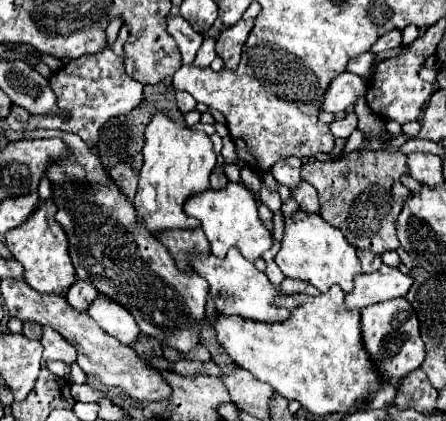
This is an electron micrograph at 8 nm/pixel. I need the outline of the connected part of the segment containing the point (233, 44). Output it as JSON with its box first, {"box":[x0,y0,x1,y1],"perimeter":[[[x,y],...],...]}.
{"box":[216,20,254,70],"perimeter":[[[240,20],[230,30],[222,32],[216,42],[216,54],[222,58],[226,70],[236,70],[242,54],[244,40],[248,38],[248,32],[252,30],[254,20]]]}

